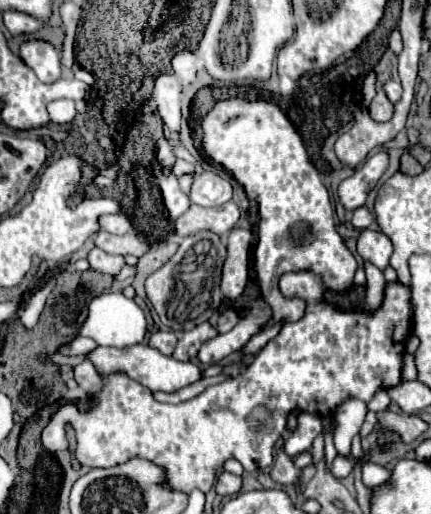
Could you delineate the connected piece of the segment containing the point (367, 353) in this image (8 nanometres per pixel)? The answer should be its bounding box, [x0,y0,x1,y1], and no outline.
[41,275,411,493]

